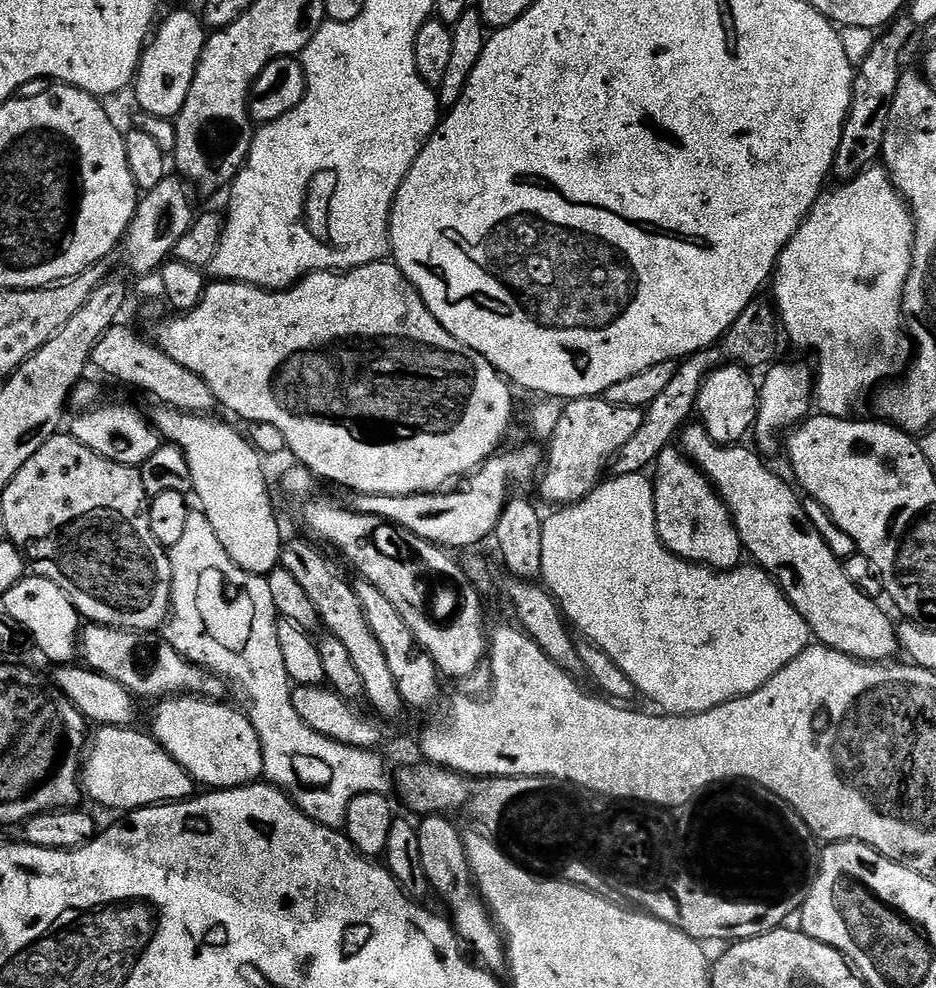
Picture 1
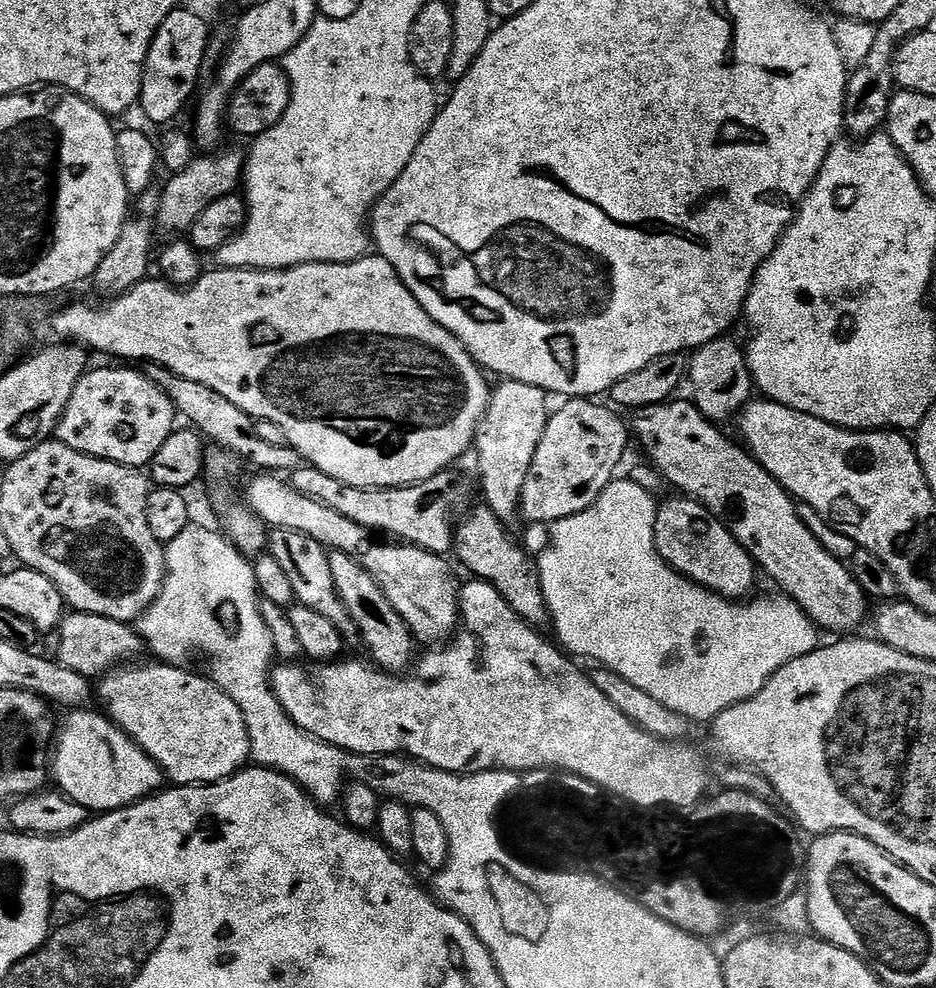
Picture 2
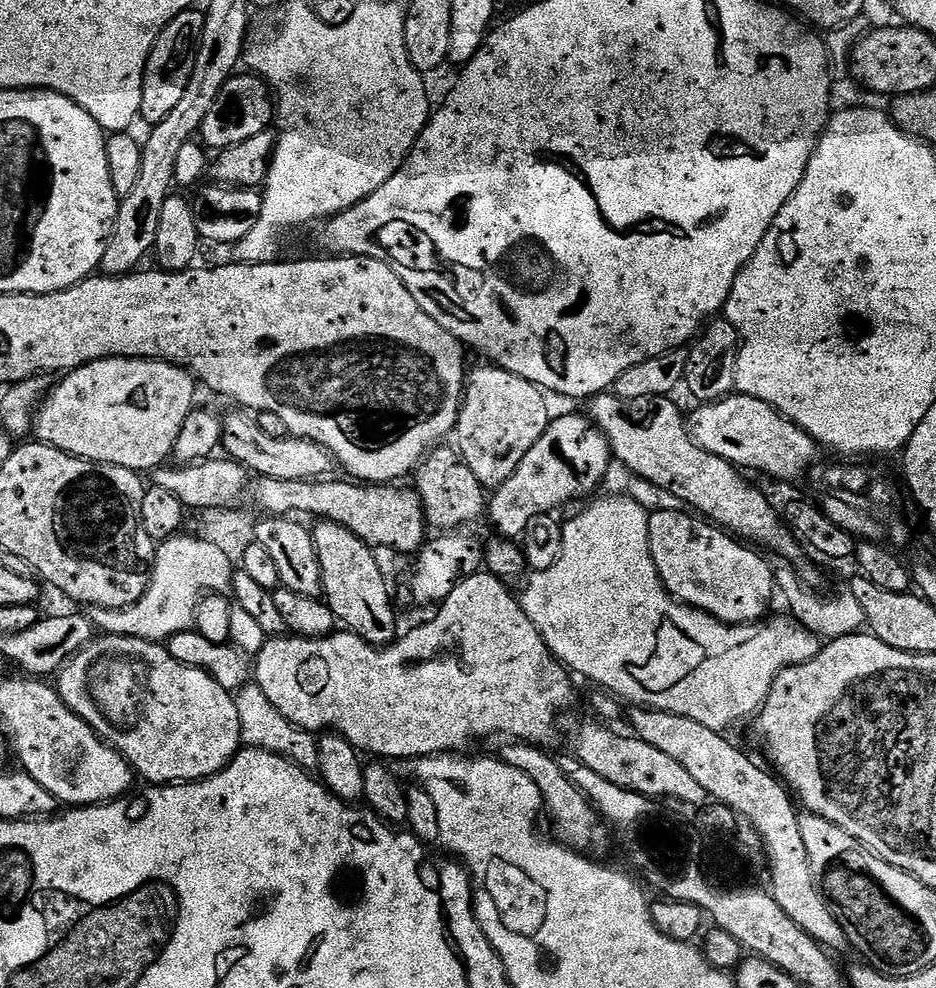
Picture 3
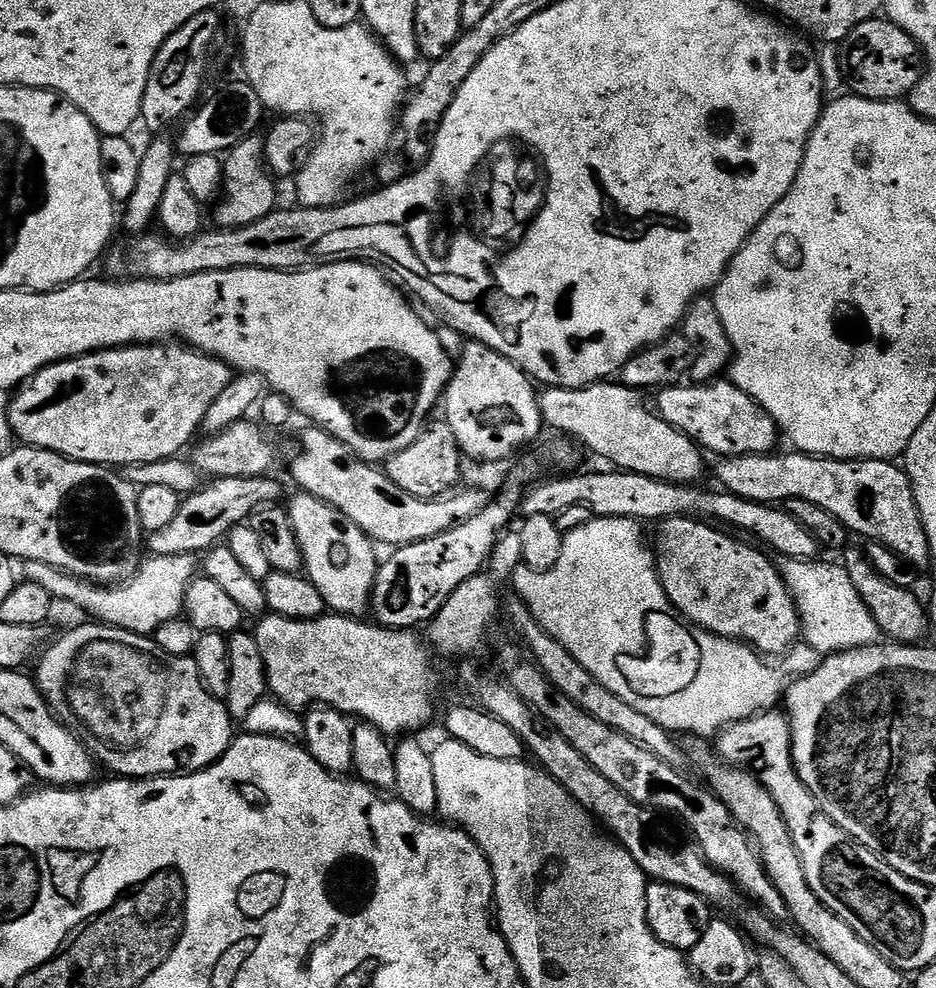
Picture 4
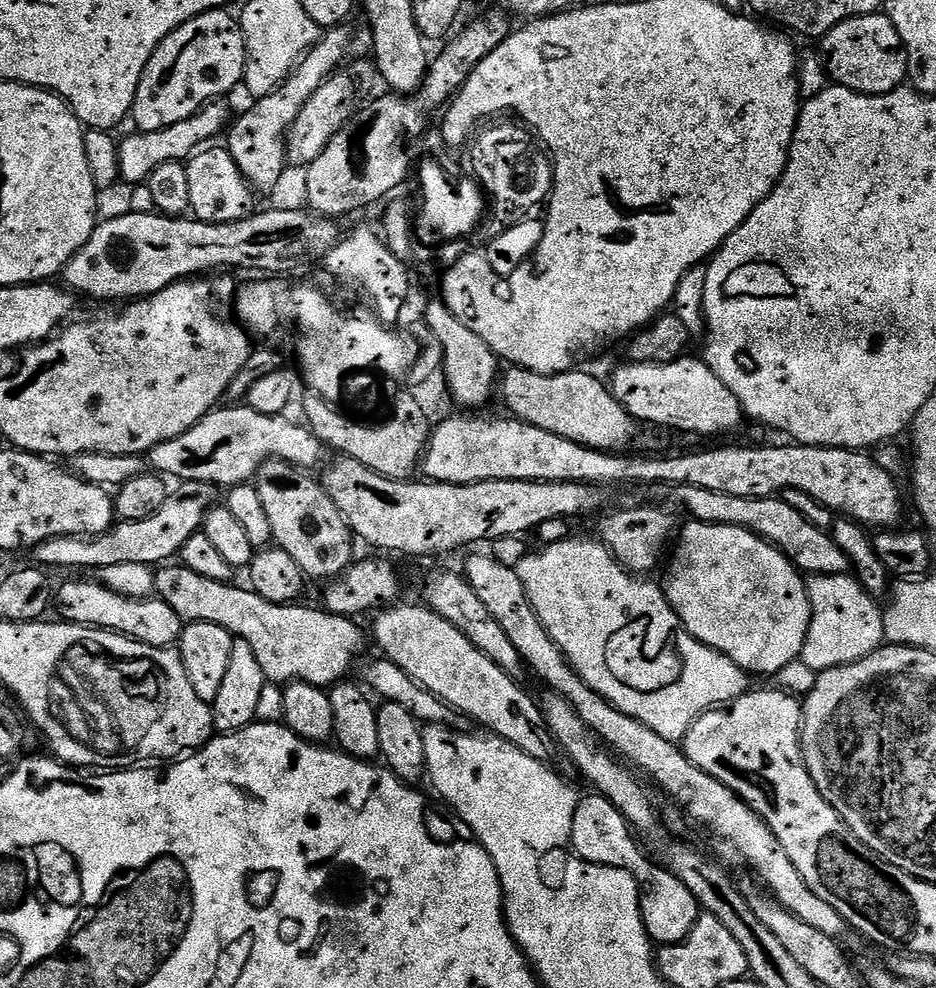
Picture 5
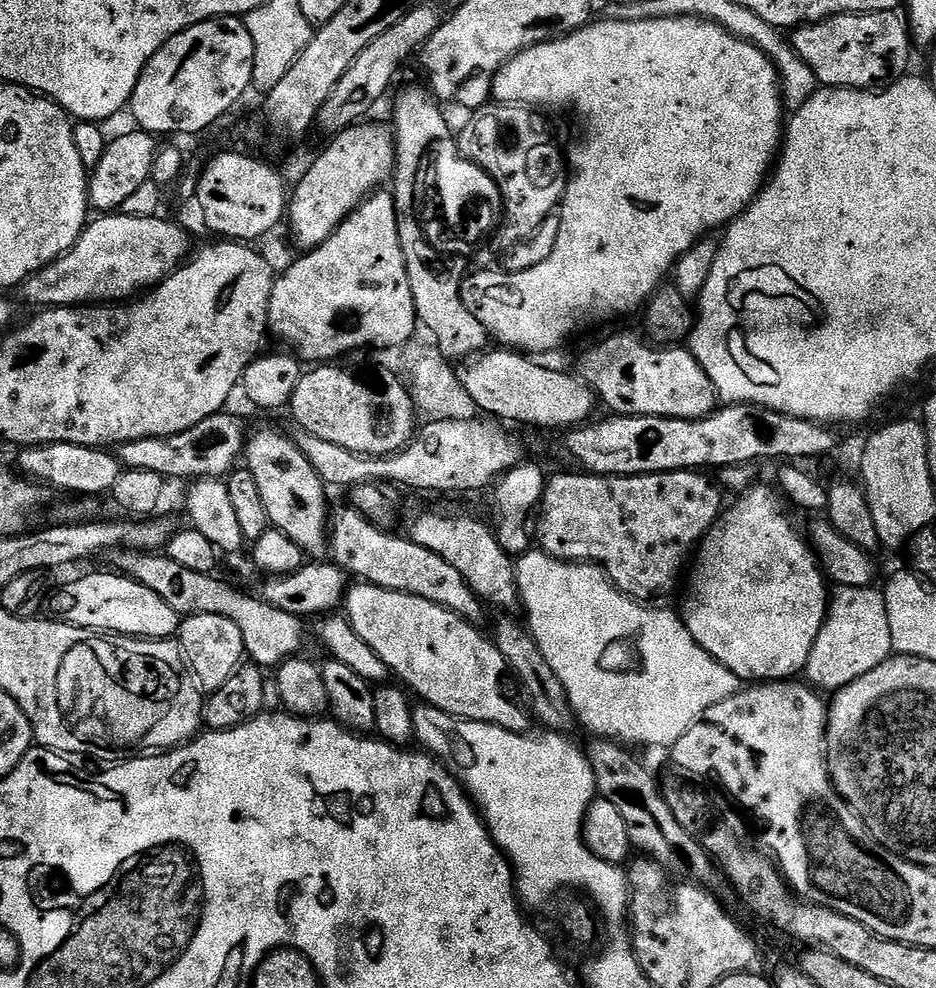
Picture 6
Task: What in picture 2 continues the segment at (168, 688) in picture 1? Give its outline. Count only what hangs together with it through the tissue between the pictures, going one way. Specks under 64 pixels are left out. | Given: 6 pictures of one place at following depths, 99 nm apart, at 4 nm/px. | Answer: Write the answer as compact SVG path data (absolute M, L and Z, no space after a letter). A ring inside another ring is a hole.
M73 611L65 615L56 638L56 663L89 678L103 677L111 669L139 661L146 652L144 639L131 623L89 612Z

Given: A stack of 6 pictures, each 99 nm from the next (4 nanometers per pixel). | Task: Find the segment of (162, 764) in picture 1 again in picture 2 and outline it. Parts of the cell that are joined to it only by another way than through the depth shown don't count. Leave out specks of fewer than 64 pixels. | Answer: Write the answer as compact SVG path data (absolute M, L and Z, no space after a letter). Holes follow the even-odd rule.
M72 710L60 724L60 733L56 736L56 749L50 752L50 776L55 787L69 796L78 806L86 806L89 813L103 814L137 804L165 787L164 770L144 753L143 750L127 736L121 728L117 728L107 715L99 711Z

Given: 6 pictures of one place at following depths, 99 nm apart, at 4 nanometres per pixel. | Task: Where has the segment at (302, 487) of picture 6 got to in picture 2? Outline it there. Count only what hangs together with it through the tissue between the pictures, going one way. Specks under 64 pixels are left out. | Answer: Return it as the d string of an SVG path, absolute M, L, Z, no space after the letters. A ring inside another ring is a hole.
M341 552L331 553L330 570L334 573L334 586L350 618L354 618L358 626L363 647L368 647L368 652L372 655L371 663L389 674L407 673L414 663L418 644L406 622L402 622L398 610L394 610L394 606L390 606L390 601L386 599L386 594L382 594L382 586L378 586L378 582L370 578L367 570L353 556Z

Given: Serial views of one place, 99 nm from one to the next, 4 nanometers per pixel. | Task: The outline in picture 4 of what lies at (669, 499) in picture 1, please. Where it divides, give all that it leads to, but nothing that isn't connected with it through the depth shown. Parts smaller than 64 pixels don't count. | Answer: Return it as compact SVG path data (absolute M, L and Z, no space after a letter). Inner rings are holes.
M686 516L659 521L657 528L656 570L681 616L707 632L739 640L768 658L787 653L797 643L799 610L775 563L767 560L759 547L751 548L711 523Z

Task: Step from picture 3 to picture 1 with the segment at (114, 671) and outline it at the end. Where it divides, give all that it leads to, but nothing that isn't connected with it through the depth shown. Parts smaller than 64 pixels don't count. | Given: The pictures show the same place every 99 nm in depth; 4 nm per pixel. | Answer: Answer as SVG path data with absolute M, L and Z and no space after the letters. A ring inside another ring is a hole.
M170 696L159 701L160 704L156 708L156 713L152 716L152 728L150 727L150 735L155 738L164 748L166 754L170 754L170 758L174 758L178 762L178 766L182 766L182 770L186 770L192 775L193 781L197 785L205 784L203 787L208 790L219 790L222 788L241 788L244 784L257 783L263 777L264 763L262 762L262 746L258 742L258 734L254 730L254 726L248 720L247 715L243 711L240 712L236 708L231 708L225 702L213 702L202 696Z

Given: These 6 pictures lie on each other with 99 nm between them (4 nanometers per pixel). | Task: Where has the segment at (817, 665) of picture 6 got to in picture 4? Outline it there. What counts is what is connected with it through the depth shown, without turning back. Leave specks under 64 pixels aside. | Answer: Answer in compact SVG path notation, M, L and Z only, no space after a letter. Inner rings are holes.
M777 555L774 560L799 610L803 641L822 656L877 643L882 636L880 627L855 589L850 574L847 574L841 563L834 564L820 559L800 560Z

